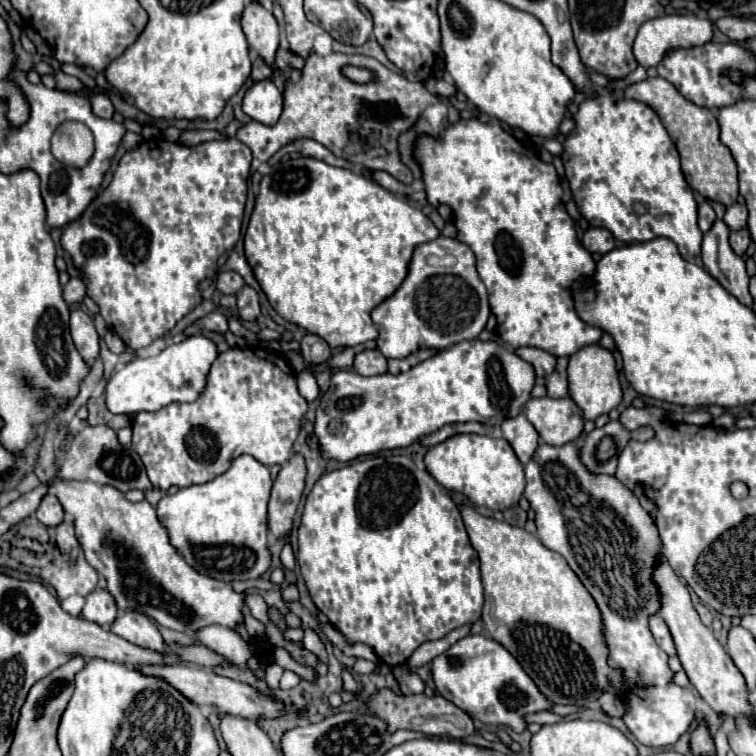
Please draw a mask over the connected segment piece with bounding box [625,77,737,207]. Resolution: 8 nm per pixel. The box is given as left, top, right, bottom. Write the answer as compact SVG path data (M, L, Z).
M647 77L645 81L633 83L625 89L625 99L635 99L649 105L661 119L667 129L671 141L675 143L681 157L681 171L687 183L699 191L705 199L723 203L725 207L733 205L737 199L737 165L733 161L731 151L717 139L719 123L713 111L705 107L697 107L687 101L669 81L661 77Z

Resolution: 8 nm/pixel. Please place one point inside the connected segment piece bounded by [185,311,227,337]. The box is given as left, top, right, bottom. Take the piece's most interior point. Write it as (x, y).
(215, 321)

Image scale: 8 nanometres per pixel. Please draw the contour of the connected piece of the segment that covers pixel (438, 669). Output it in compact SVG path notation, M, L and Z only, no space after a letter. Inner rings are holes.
M467 635L453 643L445 653L431 661L431 675L441 697L485 725L509 725L513 731L521 733L527 727L523 719L525 713L537 713L551 707L517 659L503 645L483 635Z

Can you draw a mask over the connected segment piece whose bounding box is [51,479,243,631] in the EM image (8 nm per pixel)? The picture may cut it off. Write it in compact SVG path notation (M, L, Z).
M51 479L51 483L53 483L51 493L59 499L65 513L73 517L75 535L83 547L87 563L91 563L91 567L95 567L95 571L107 579L107 591L113 595L119 611L125 609L139 611L173 631L197 631L211 623L219 623L223 627L235 627L237 623L243 621L241 615L243 593L235 593L229 583L211 579L209 575L199 575L199 571L195 571L179 555L179 551L171 547L167 529L157 519L155 507L151 507L147 501L131 503L119 489L91 481Z

